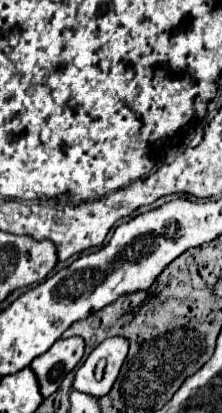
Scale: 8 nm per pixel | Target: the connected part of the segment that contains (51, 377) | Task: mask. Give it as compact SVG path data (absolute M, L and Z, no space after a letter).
M81 337L59 339L59 343L53 343L51 351L45 351L35 363L31 363L31 371L35 371L39 379L39 391L43 397L49 397L59 389L63 377L83 357L83 349L85 343Z

